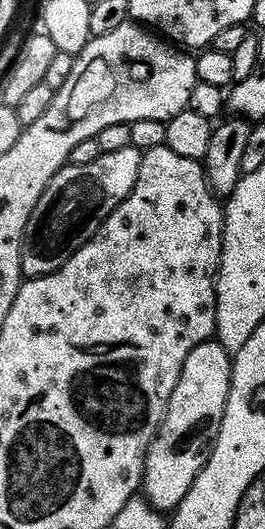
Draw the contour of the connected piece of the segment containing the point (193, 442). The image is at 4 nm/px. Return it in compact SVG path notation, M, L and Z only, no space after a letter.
M219 342L200 343L187 353L187 361L183 361L179 381L171 393L167 413L145 458L141 487L144 498L154 509L162 513L172 512L181 504L183 497L187 497L187 489L191 489L195 477L199 477L223 421L232 372L230 352L225 351Z

